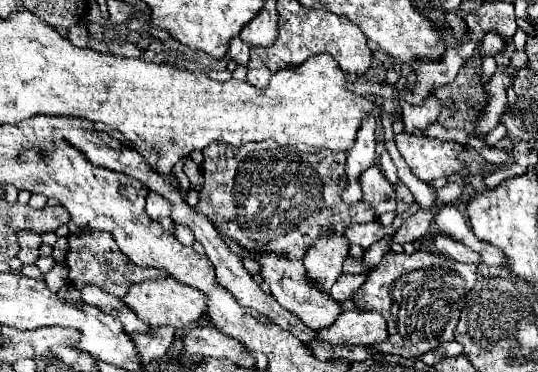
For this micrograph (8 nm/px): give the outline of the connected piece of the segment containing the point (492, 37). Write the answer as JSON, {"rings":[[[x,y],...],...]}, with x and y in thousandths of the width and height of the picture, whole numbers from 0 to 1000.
{"rings":[[[913,81],[913,86],[905,86],[901,91],[901,102],[894,108],[894,124],[890,124],[890,151],[894,156],[901,156],[901,151],[924,151],[924,145],[931,145],[935,134],[939,134],[939,108],[920,86],[920,81]]]}

